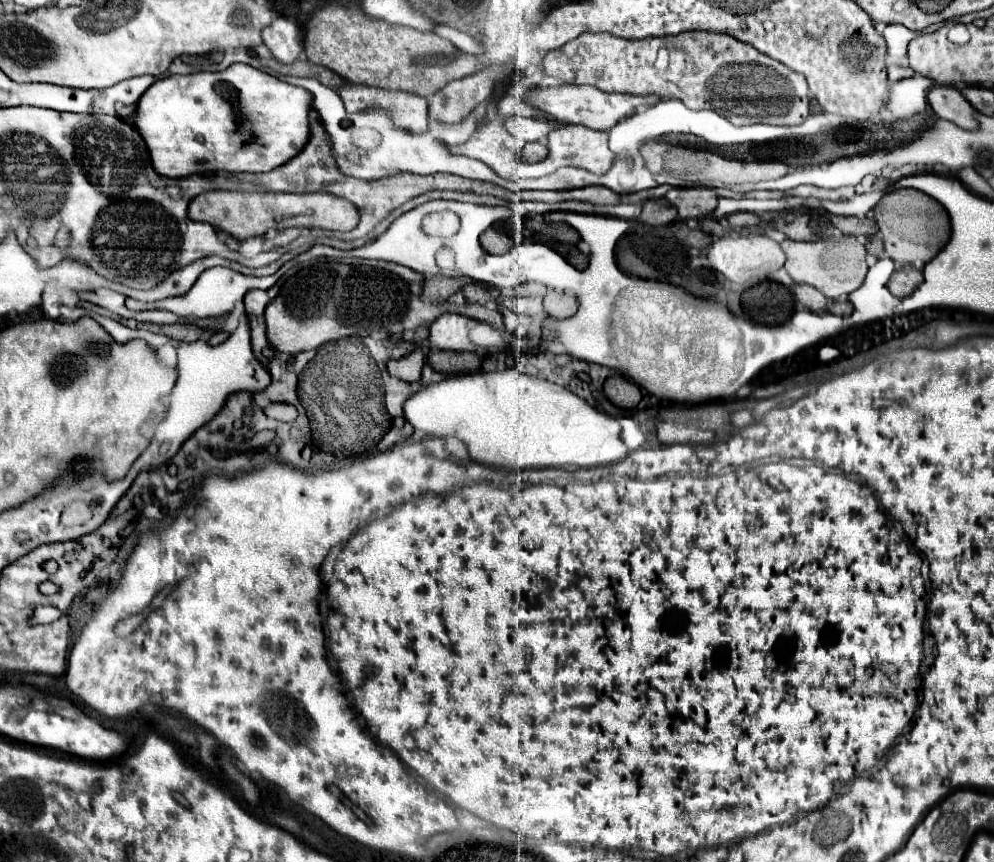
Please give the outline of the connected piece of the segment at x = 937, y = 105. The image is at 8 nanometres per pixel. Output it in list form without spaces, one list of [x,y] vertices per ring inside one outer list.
[[[935,85],[927,93],[929,105],[935,111],[937,117],[953,121],[955,125],[963,129],[975,129],[975,109],[969,105],[969,101],[961,95],[961,91],[953,85]]]

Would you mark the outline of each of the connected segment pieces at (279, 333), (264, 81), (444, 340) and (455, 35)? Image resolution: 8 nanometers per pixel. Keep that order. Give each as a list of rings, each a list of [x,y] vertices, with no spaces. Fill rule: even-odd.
[[[277,297],[265,309],[267,339],[281,353],[297,355],[301,351],[317,349],[323,343],[345,337],[345,327],[329,315],[321,315],[309,321],[299,321],[285,311],[283,301]]]
[[[235,63],[219,73],[199,71],[191,75],[169,75],[155,81],[139,99],[135,127],[143,135],[159,175],[181,179],[205,171],[263,173],[295,157],[309,139],[309,111],[313,95],[303,87],[279,81],[277,77],[251,65]]]
[[[443,313],[433,321],[429,341],[433,347],[445,351],[475,351],[477,347],[467,337],[471,325],[475,325],[475,321],[465,315]]]
[[[435,25],[433,29],[437,35],[449,39],[455,47],[459,47],[461,51],[465,53],[477,53],[477,39],[459,31],[459,29],[453,29],[453,27],[447,27],[447,25]]]

